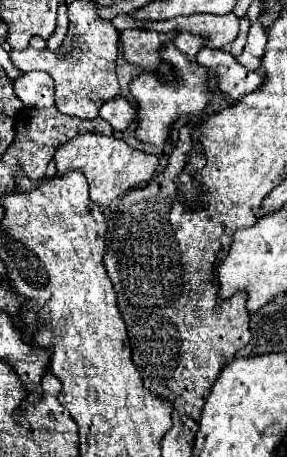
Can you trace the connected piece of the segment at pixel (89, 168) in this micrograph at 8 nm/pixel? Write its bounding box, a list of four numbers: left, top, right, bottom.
[55,133,159,207]

